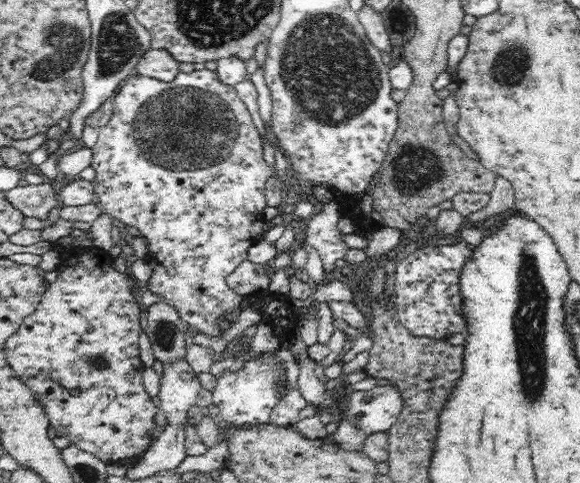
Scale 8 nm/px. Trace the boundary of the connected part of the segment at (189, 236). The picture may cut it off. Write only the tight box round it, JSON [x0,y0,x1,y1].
[91,68,275,339]

